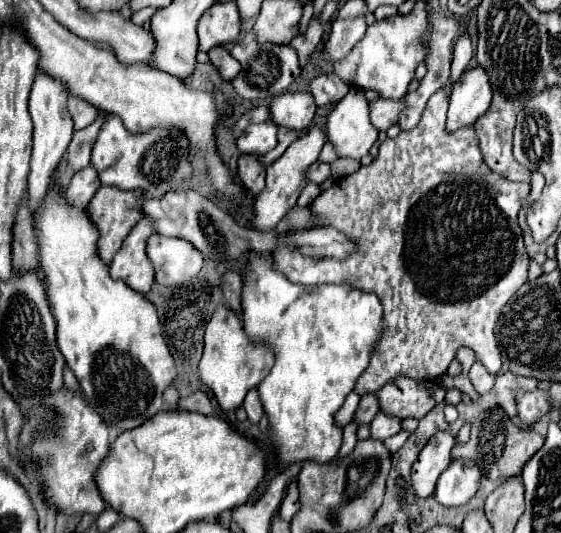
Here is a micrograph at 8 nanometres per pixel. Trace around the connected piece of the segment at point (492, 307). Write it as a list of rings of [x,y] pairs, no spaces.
[[[438,90],[428,100],[414,130],[402,130],[396,138],[386,138],[380,144],[378,156],[368,166],[360,166],[358,172],[338,178],[310,204],[316,216],[358,244],[358,250],[350,254],[346,262],[306,258],[288,246],[274,252],[274,266],[284,272],[290,282],[310,286],[350,282],[354,288],[370,290],[380,298],[384,308],[384,332],[372,350],[368,368],[356,380],[354,392],[358,396],[380,390],[388,380],[400,374],[412,380],[438,378],[448,370],[460,346],[472,348],[476,360],[482,362],[488,372],[498,374],[502,368],[494,324],[506,300],[528,280],[530,256],[522,242],[518,212],[526,206],[530,184],[516,184],[492,172],[482,160],[472,126],[458,128],[456,132],[446,130],[448,100],[448,90]]]

